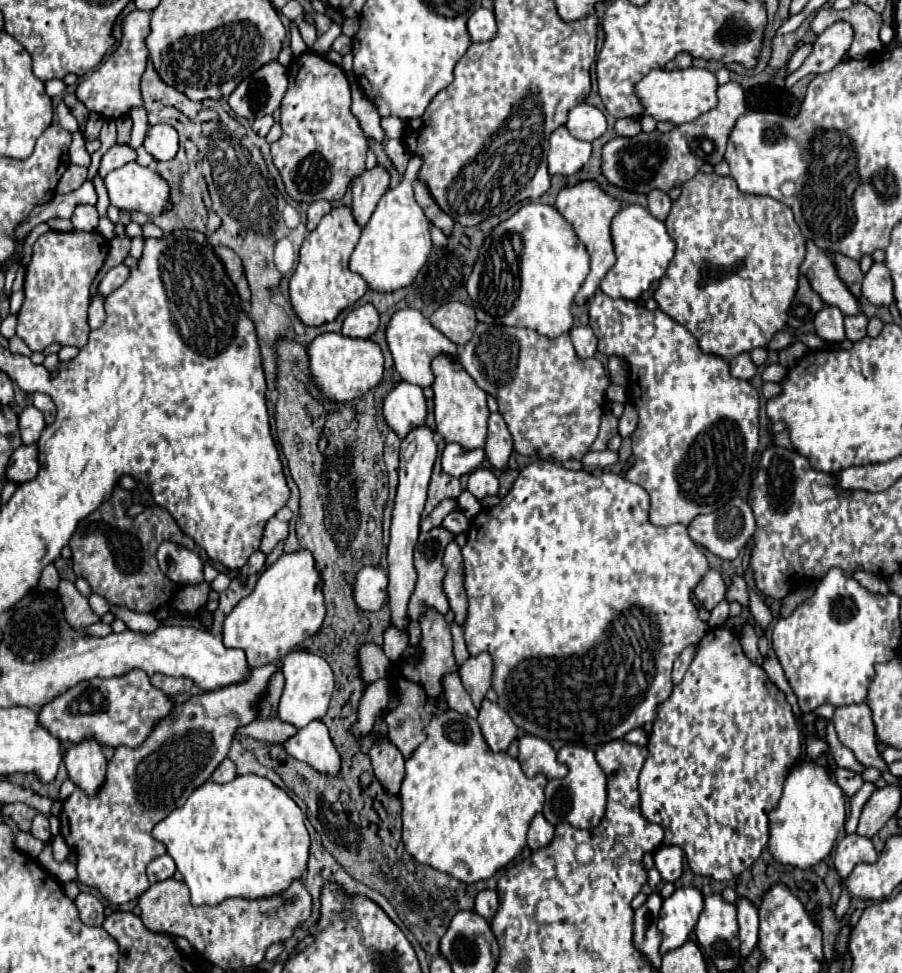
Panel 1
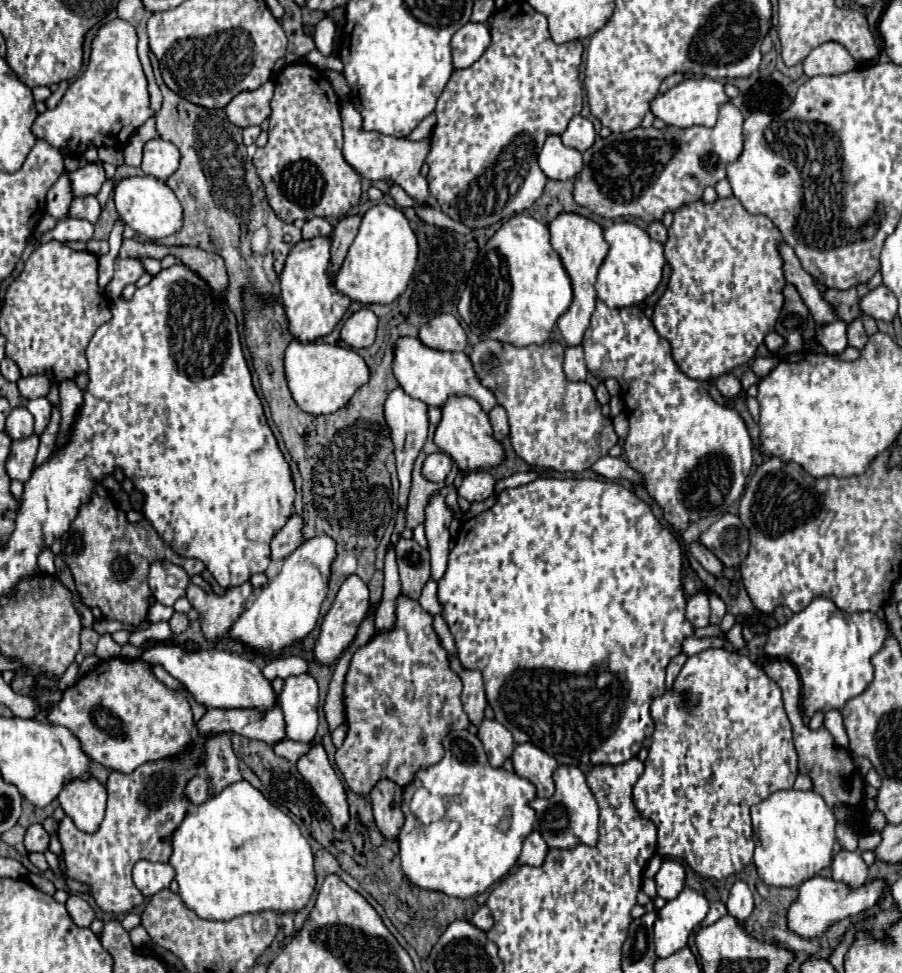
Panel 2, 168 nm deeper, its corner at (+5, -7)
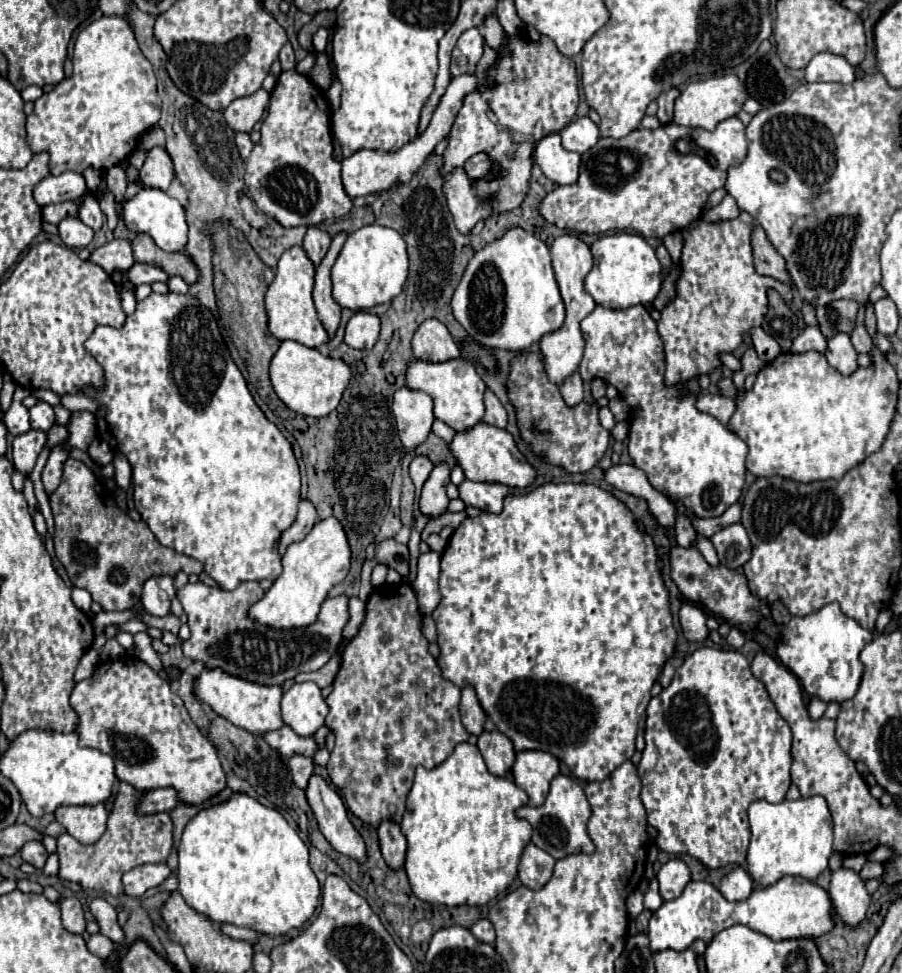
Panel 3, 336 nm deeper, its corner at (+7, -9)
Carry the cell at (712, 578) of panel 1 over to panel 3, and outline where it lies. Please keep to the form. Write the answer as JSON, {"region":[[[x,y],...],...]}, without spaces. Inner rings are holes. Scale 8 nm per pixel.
{"region":[[[685,601],[681,611],[679,611],[679,621],[683,627],[685,637],[691,642],[702,642],[709,636],[709,629],[707,629],[707,613],[703,607]]]}

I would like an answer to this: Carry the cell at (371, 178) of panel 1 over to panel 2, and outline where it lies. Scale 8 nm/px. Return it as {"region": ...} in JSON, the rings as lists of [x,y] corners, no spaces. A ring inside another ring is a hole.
{"region":[[[351,215],[351,217],[345,217],[333,229],[333,235],[331,235],[331,261],[329,261],[329,279],[331,281],[339,273],[341,263],[345,261],[347,249],[353,243],[357,231],[359,231],[359,225],[361,225],[361,217],[359,215]]]}

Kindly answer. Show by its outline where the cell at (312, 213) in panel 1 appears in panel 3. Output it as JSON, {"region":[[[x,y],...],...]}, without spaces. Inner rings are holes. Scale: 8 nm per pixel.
{"region":[[[309,227],[303,239],[303,249],[307,251],[309,259],[319,265],[319,261],[323,259],[323,255],[327,253],[331,243],[331,235],[327,231],[321,231],[319,227]]]}

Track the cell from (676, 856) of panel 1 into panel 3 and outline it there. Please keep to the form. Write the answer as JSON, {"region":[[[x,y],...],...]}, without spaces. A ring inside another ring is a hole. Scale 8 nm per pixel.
{"region":[[[671,859],[659,869],[655,879],[659,883],[661,897],[671,901],[671,899],[677,899],[683,893],[683,887],[691,881],[691,873],[689,873],[689,867],[683,861]]]}

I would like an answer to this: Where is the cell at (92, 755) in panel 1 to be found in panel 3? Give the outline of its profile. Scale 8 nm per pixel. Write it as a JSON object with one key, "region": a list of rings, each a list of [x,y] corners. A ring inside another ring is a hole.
{"region":[[[103,803],[61,805],[61,807],[57,807],[55,817],[71,837],[79,839],[79,843],[83,843],[83,845],[91,845],[105,833],[107,809]]]}

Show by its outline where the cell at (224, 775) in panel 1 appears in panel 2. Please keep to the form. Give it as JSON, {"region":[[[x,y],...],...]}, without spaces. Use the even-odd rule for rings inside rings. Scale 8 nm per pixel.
{"region":[[[195,775],[189,785],[185,785],[185,797],[193,805],[201,805],[203,801],[209,799],[209,781],[203,775]]]}

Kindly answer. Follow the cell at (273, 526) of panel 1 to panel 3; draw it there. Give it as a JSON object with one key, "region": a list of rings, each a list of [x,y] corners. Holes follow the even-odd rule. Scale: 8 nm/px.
{"region":[[[303,499],[299,503],[299,513],[297,513],[293,525],[281,533],[281,539],[279,539],[279,555],[285,555],[285,551],[287,551],[287,547],[291,543],[297,543],[297,541],[305,539],[305,535],[311,531],[311,527],[315,523],[317,523],[315,507],[311,505],[311,501]]]}

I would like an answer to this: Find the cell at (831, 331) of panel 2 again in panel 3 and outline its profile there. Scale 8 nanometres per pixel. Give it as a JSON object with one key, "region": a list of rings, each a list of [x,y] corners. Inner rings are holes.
{"region":[[[837,333],[829,339],[825,357],[831,367],[835,367],[843,375],[851,375],[851,371],[855,371],[857,367],[857,351],[853,349],[847,333]]]}

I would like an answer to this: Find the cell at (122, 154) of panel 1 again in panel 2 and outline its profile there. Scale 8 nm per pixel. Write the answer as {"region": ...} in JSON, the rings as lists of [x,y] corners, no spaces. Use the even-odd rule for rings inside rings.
{"region":[[[85,165],[75,171],[69,171],[69,181],[71,181],[73,197],[97,195],[105,181],[105,171],[99,165]]]}

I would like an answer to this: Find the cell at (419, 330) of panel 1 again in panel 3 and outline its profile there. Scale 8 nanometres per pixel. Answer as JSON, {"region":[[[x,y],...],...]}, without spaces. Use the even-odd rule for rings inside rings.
{"region":[[[459,357],[459,359],[451,359],[451,361],[443,361],[443,363],[413,359],[407,365],[405,379],[407,379],[409,389],[423,391],[433,399],[435,417],[441,419],[443,423],[447,423],[449,427],[453,427],[455,431],[469,429],[483,419],[483,397],[485,397],[487,387],[483,383],[483,379],[479,377],[479,373],[475,371],[475,367],[467,359]]]}

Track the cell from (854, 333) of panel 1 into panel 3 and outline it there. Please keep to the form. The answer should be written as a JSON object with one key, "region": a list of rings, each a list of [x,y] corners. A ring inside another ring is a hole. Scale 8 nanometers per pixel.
{"region":[[[857,325],[857,327],[853,329],[853,333],[851,333],[851,343],[853,343],[853,347],[855,347],[857,353],[869,353],[871,347],[873,347],[873,341],[871,341],[871,337],[867,335],[867,329],[865,329],[863,325]]]}

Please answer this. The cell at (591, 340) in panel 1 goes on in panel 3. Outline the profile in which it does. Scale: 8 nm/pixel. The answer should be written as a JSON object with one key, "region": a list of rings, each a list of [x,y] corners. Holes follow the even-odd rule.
{"region":[[[575,371],[573,375],[569,375],[563,383],[561,383],[561,395],[565,399],[567,405],[575,405],[583,401],[583,379],[579,375],[579,371]]]}

